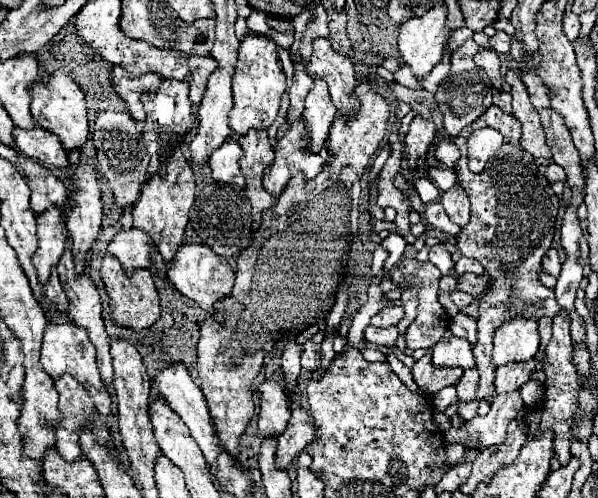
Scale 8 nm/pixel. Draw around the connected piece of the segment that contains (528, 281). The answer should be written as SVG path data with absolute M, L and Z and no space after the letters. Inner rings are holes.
M491 105L475 123L465 127L455 139L451 139L459 151L461 159L457 161L457 177L471 201L471 219L455 235L455 243L463 255L477 259L485 273L491 277L491 293L477 299L479 303L479 339L473 347L473 355L479 369L479 391L477 399L495 395L493 379L495 365L491 363L493 333L499 329L507 317L555 317L561 307L555 301L553 289L543 287L539 281L541 259L553 243L555 215L559 211L559 197L553 193L549 181L537 171L535 159L521 147L521 125L513 115L503 113L499 107ZM491 127L503 135L503 147L495 153L493 161L487 163L485 171L475 175L467 167L467 137L481 129Z

